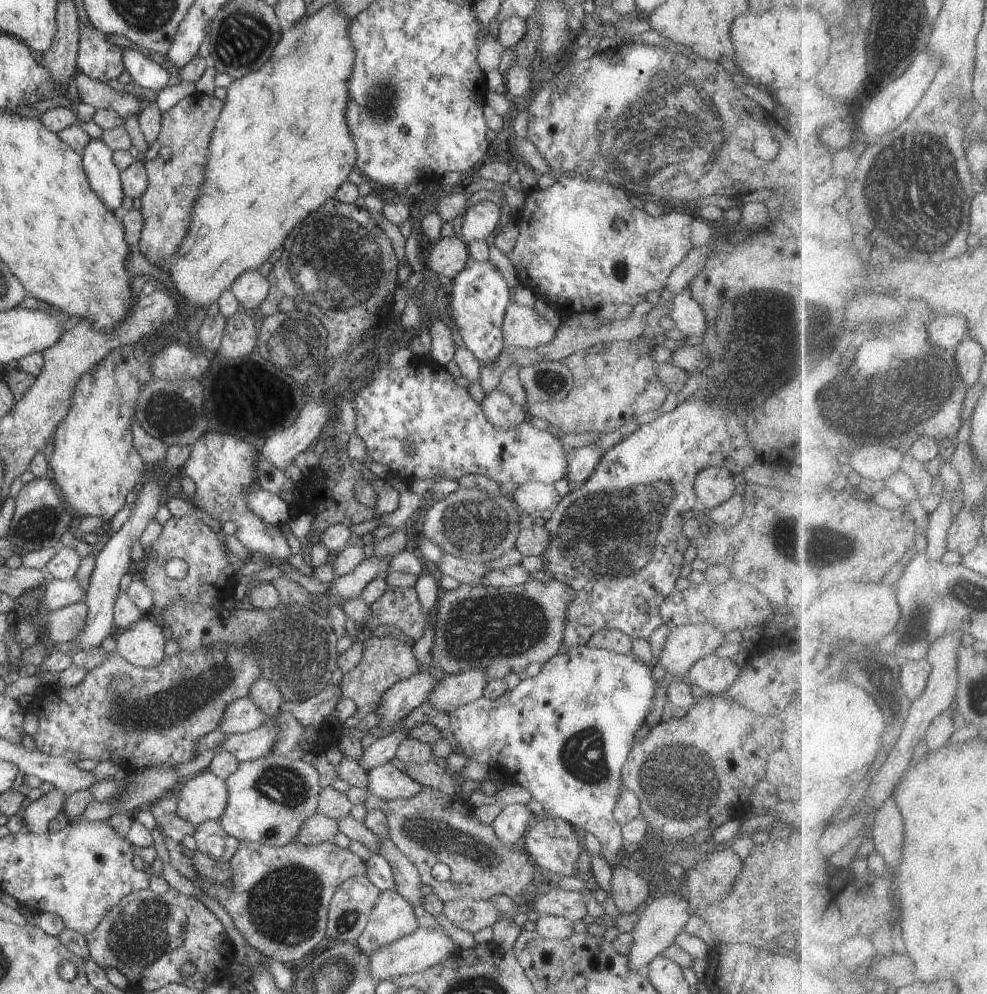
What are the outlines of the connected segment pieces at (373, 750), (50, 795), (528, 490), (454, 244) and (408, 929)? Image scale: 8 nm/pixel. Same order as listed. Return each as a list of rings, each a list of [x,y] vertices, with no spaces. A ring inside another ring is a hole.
[[[396,727],[390,734],[372,742],[367,748],[364,748],[363,754],[358,760],[360,768],[368,773],[372,768],[394,759],[400,744],[408,739],[408,732],[409,730],[406,728]]]
[[[54,787],[54,790],[46,792],[38,800],[34,802],[30,800],[26,801],[21,817],[24,820],[24,824],[30,830],[30,833],[40,835],[48,831],[49,822],[57,814],[62,813],[66,796],[64,792]]]
[[[526,482],[518,486],[508,497],[516,502],[516,507],[521,514],[541,514],[554,504],[556,496],[560,496],[554,483]]]
[[[457,235],[441,238],[428,254],[430,270],[435,277],[448,277],[453,280],[466,266],[470,258],[469,249]]]
[[[388,890],[381,892],[356,944],[363,953],[372,954],[382,946],[405,938],[418,928],[412,906],[397,891]]]

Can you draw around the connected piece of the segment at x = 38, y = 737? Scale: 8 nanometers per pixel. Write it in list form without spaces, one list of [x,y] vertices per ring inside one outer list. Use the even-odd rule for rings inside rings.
[[[216,644],[216,646],[210,646],[206,650],[196,650],[196,652],[186,653],[186,650],[178,652],[175,656],[166,656],[158,666],[152,666],[152,668],[141,668],[130,664],[126,660],[123,660],[115,651],[108,653],[106,662],[102,662],[98,668],[94,668],[88,674],[86,678],[82,680],[77,686],[73,688],[62,688],[60,684],[46,685],[40,692],[36,691],[34,699],[29,707],[30,713],[34,713],[38,720],[38,730],[35,734],[32,734],[34,738],[36,749],[44,752],[48,755],[53,755],[60,758],[66,758],[69,762],[76,763],[77,761],[93,760],[100,764],[101,762],[109,761],[121,766],[126,772],[129,771],[140,771],[142,768],[147,766],[157,766],[158,764],[172,764],[179,765],[188,763],[190,760],[196,758],[196,744],[200,742],[202,736],[212,733],[219,729],[220,720],[224,720],[224,714],[236,700],[245,698],[250,692],[250,688],[260,679],[260,672],[262,672],[262,664],[254,654],[254,648],[250,646],[240,646],[240,648],[232,648],[230,644],[228,646],[222,646],[222,644]],[[116,676],[130,676],[132,678],[132,690],[120,700],[120,702],[114,702],[112,700],[112,694],[108,692],[108,684],[112,678]]]

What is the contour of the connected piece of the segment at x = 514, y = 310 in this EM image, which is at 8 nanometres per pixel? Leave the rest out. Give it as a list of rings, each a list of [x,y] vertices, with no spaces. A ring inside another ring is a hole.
[[[513,301],[506,308],[502,329],[504,346],[534,349],[552,342],[559,328],[555,329],[535,309]]]

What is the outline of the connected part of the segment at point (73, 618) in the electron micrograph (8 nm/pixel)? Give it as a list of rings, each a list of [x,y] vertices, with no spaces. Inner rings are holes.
[[[76,602],[59,610],[50,611],[46,616],[46,636],[49,643],[73,641],[84,628],[88,616],[85,602]]]

